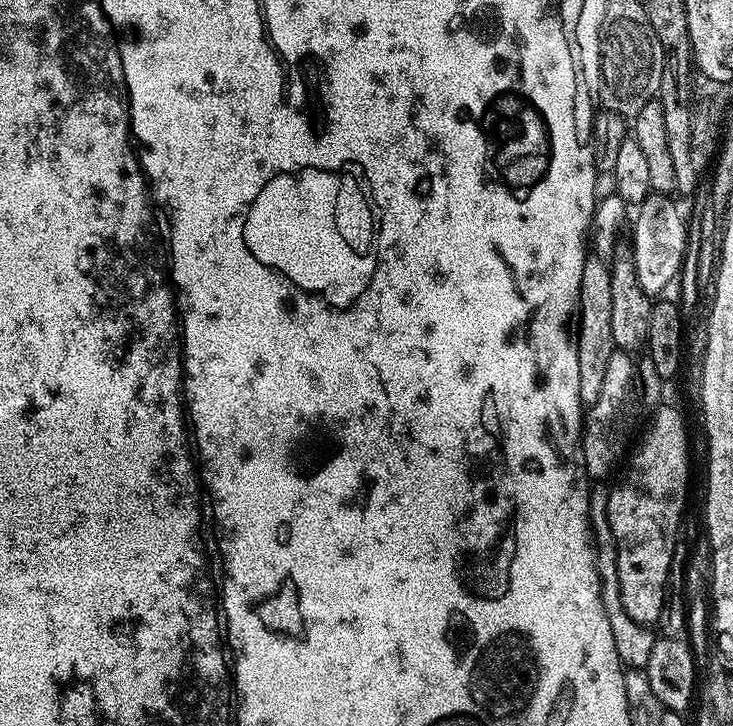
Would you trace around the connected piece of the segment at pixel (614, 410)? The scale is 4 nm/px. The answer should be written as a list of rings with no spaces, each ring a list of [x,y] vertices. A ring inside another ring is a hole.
[[[615,351],[606,365],[606,379],[602,382],[602,394],[594,402],[582,420],[582,443],[584,445],[584,465],[589,477],[600,482],[616,468],[620,459],[625,459],[629,451],[628,439],[636,428],[636,419],[642,413],[640,384],[636,374],[637,361],[631,355]],[[628,448],[628,449],[627,449]],[[624,451],[625,456],[624,456]],[[624,456],[624,457],[623,457]]]

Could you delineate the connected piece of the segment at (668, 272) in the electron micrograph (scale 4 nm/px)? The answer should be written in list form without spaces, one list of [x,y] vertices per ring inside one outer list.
[[[650,194],[636,210],[638,216],[634,222],[634,242],[632,244],[634,252],[631,252],[630,259],[635,264],[635,277],[639,286],[651,298],[659,297],[665,293],[663,291],[681,270],[686,254],[688,240],[686,226],[677,206],[670,200],[672,199],[662,194]]]

